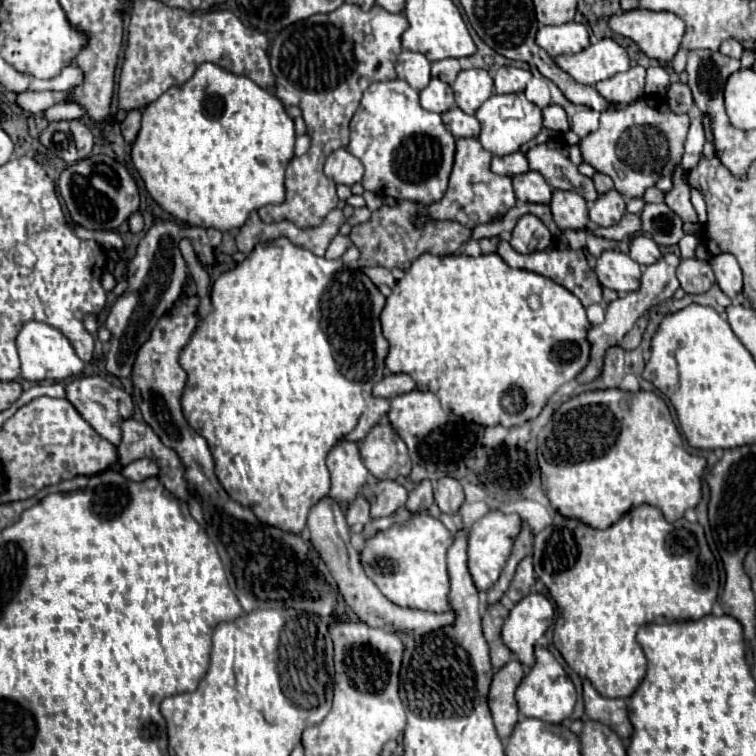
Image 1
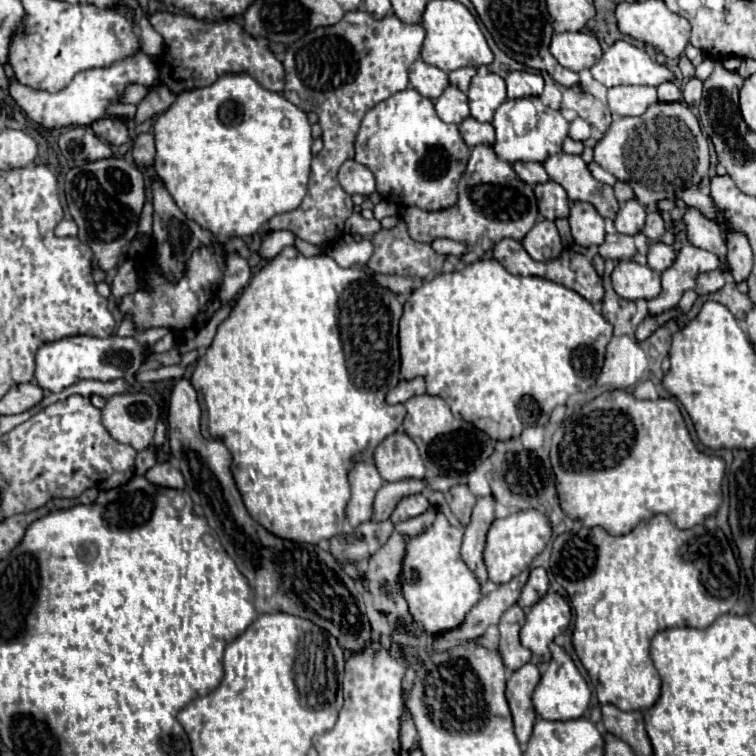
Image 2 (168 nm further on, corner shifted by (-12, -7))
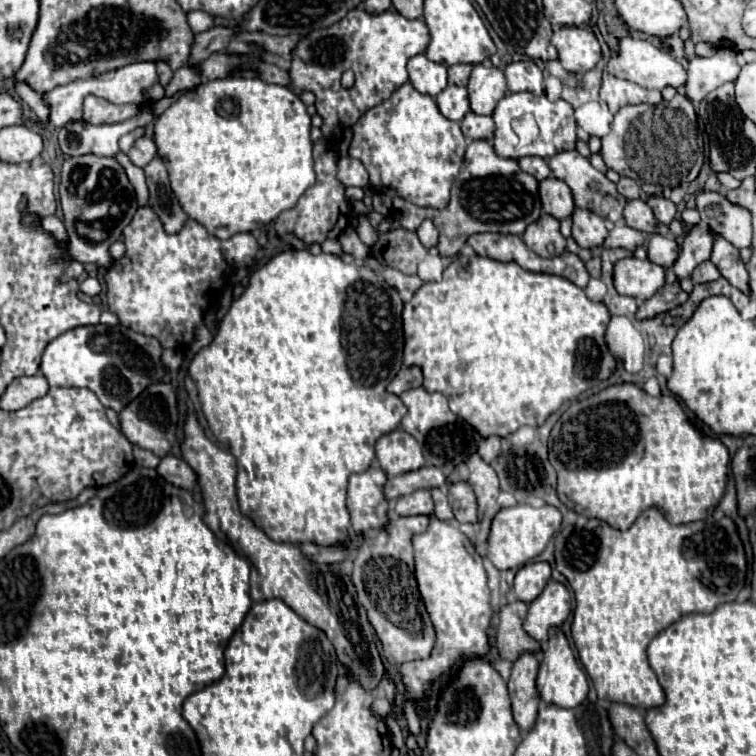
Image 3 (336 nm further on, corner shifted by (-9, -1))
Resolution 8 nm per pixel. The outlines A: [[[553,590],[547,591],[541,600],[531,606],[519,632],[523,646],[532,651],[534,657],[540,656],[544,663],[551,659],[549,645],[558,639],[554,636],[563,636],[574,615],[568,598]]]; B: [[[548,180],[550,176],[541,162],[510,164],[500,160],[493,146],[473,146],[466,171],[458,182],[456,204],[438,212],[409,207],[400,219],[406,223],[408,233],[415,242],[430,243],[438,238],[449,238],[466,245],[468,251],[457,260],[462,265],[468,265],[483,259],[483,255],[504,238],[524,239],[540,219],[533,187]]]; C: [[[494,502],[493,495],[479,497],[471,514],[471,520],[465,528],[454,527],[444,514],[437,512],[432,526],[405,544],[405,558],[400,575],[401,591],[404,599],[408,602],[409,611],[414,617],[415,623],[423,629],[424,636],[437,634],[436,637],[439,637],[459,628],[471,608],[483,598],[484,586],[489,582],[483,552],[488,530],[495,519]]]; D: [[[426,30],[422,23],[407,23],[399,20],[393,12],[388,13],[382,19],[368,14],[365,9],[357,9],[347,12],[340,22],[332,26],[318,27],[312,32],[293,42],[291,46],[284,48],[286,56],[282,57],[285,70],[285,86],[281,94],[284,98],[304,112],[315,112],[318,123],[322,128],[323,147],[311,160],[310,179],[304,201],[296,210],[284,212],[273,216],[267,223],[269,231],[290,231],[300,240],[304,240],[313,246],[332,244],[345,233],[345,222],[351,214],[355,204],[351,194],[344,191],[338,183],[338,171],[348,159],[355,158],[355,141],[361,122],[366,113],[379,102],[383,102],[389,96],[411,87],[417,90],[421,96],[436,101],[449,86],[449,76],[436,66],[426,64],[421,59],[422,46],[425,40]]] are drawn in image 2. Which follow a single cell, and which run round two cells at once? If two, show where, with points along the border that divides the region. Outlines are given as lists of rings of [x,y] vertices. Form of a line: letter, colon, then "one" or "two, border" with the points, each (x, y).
A: one
B: two, border (512, 164), (515, 173), (526, 183), (533, 186)
C: two, border (463, 528), (462, 542), (460, 544), (461, 559), (483, 586)
D: two, border (420, 59), (418, 58), (407, 71), (409, 86)

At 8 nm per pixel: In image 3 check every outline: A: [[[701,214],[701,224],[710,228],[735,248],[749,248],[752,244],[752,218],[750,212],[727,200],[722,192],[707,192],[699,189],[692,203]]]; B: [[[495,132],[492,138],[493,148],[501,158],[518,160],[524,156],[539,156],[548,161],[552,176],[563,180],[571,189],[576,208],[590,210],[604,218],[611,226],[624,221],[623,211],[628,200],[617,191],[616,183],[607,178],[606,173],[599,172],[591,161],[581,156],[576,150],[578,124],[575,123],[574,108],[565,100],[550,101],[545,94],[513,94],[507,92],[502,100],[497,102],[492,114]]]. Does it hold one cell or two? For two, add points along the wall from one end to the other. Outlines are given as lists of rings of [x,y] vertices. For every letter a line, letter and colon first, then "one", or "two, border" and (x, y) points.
A: one
B: two, border (575, 149), (564, 149), (546, 159)

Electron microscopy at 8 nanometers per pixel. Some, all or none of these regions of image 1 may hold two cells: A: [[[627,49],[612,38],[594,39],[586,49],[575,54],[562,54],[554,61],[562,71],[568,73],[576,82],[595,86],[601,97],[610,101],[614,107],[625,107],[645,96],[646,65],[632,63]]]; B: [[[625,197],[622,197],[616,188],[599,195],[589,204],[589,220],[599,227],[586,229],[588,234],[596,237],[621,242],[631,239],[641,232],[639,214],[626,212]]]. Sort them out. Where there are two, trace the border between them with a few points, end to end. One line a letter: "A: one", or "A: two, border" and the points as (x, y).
A: two, border (632, 63), (626, 70), (616, 72), (608, 78), (601, 80), (595, 86)
B: two, border (625, 211), (615, 224), (599, 227)

